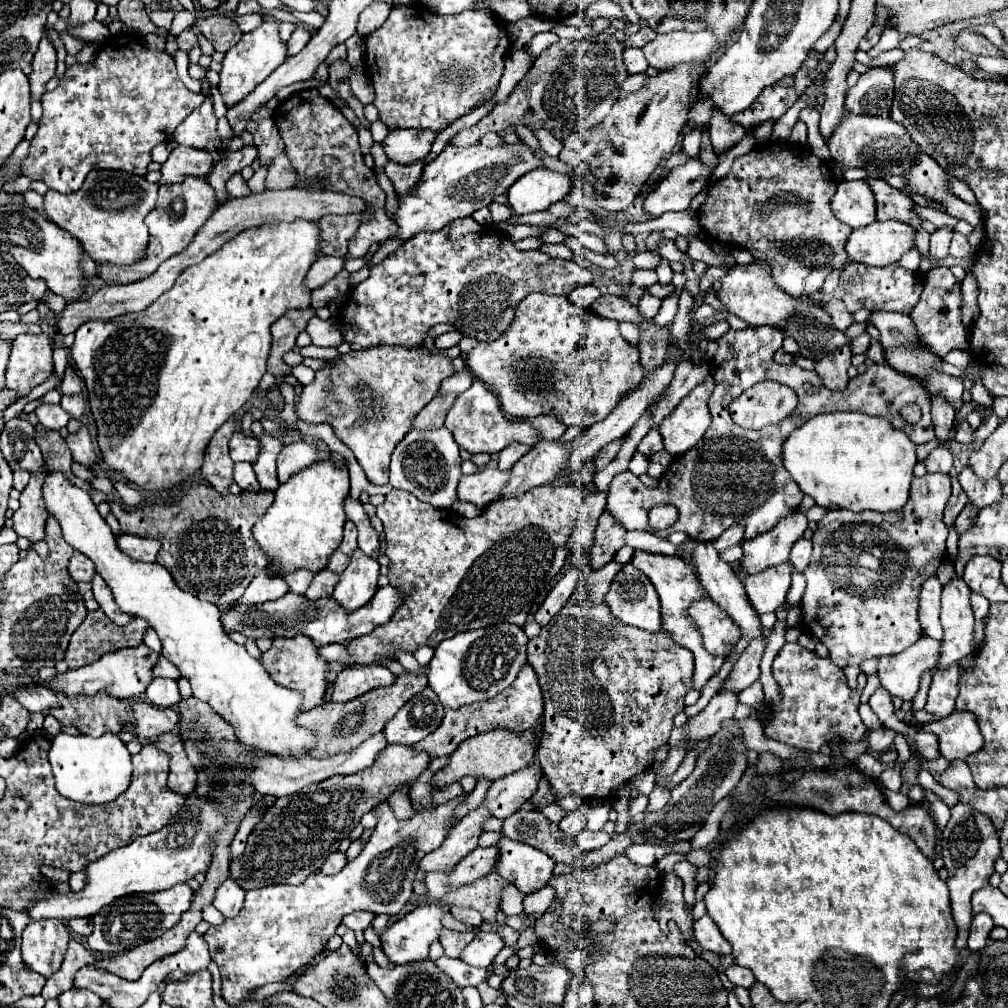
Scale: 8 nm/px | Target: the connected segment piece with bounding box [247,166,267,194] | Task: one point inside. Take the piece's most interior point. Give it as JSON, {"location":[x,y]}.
{"location":[256,184]}

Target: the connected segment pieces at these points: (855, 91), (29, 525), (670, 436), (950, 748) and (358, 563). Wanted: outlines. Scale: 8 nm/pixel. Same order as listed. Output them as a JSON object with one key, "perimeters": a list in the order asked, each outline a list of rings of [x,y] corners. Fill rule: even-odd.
{"perimeters":[[[[889,66],[871,68],[847,92],[845,108],[851,114],[887,116],[893,104],[893,74]]],[[[45,470],[31,474],[27,488],[21,492],[21,508],[13,514],[13,530],[31,542],[41,542],[45,538],[47,510],[41,498],[41,486],[45,480]]],[[[713,378],[705,384],[697,386],[689,396],[681,400],[681,404],[657,426],[665,450],[673,456],[683,456],[685,450],[691,450],[705,434],[711,424],[711,412],[707,400],[711,398],[715,388]]],[[[953,712],[949,718],[931,722],[927,726],[916,726],[921,730],[929,730],[939,738],[939,752],[945,760],[965,760],[975,754],[983,746],[983,736],[979,732],[977,720],[973,714]]],[[[357,550],[347,570],[341,574],[341,582],[337,584],[333,596],[347,612],[353,612],[373,598],[377,590],[377,578],[379,562]]]]}

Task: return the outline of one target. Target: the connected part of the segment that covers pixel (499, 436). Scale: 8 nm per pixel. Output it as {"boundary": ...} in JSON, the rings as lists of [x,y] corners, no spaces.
{"boundary":[[[475,380],[469,390],[459,394],[457,402],[453,404],[453,408],[447,414],[445,426],[453,432],[455,442],[461,448],[469,450],[471,454],[479,454],[479,452],[495,454],[495,452],[501,452],[511,442],[523,442],[523,444],[531,446],[539,436],[529,422],[511,424],[509,420],[505,420],[505,414],[501,412],[501,406],[499,406],[495,394],[481,380]]]}

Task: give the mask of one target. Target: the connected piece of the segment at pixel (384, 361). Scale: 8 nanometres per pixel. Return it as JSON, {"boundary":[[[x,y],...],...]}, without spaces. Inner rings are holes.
{"boundary":[[[379,345],[361,352],[347,352],[339,354],[337,358],[329,360],[325,368],[315,372],[315,380],[303,386],[299,402],[297,402],[297,418],[307,424],[321,424],[327,422],[335,436],[353,450],[357,462],[365,470],[369,482],[373,484],[387,484],[389,482],[389,460],[395,446],[405,438],[409,432],[415,416],[423,410],[423,406],[439,392],[439,386],[445,378],[453,374],[451,358],[445,352],[429,352],[425,346],[421,348],[405,348],[405,346]]]}

